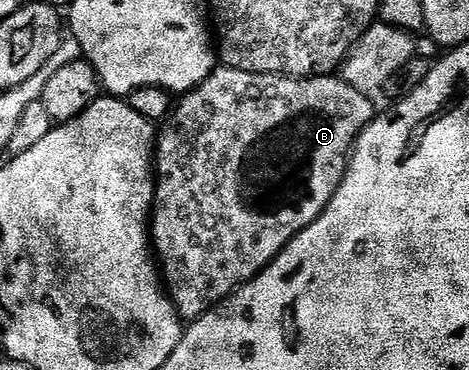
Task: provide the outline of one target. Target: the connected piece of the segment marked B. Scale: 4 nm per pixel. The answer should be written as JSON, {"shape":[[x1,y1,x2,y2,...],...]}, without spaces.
{"shape":[[225,65,215,66,212,74,206,77,199,87,193,87,192,90,185,92,181,96,182,99,177,100,176,106,173,108,172,114,169,116,168,122,161,128,160,134,156,139,156,182,154,185,154,206,152,208,152,247,156,252,157,262,160,264,160,275,164,280,164,286,169,294,170,300,177,307,179,315,183,320,193,321,200,316,206,314,214,307,218,306,222,300,227,299,229,295,237,291,239,287,244,286,250,279,255,279,262,270,268,266,273,259,290,244,290,242,300,234,308,225,312,225,316,221,316,217,320,217,320,213,324,213,324,209,328,205,328,201,332,201,332,197,336,193,336,189,340,185,340,181,346,172,346,165,350,162,350,153,354,149,355,143,358,141,358,135,369,123,374,120,376,108,369,94,360,89,356,89,352,85,346,83,341,77,335,77,333,74,328,75,312,75,309,77,295,77,292,75,265,75,264,73,252,73,251,71,241,71,240,69,232,69]]}

